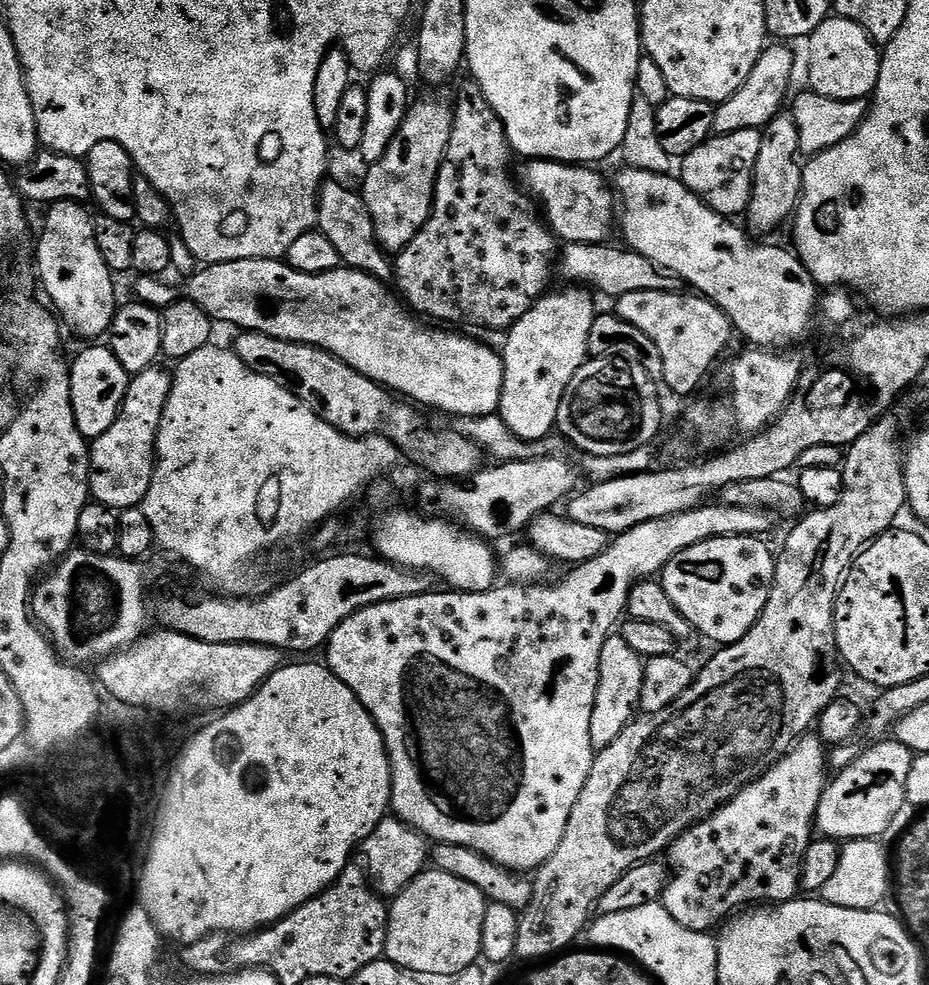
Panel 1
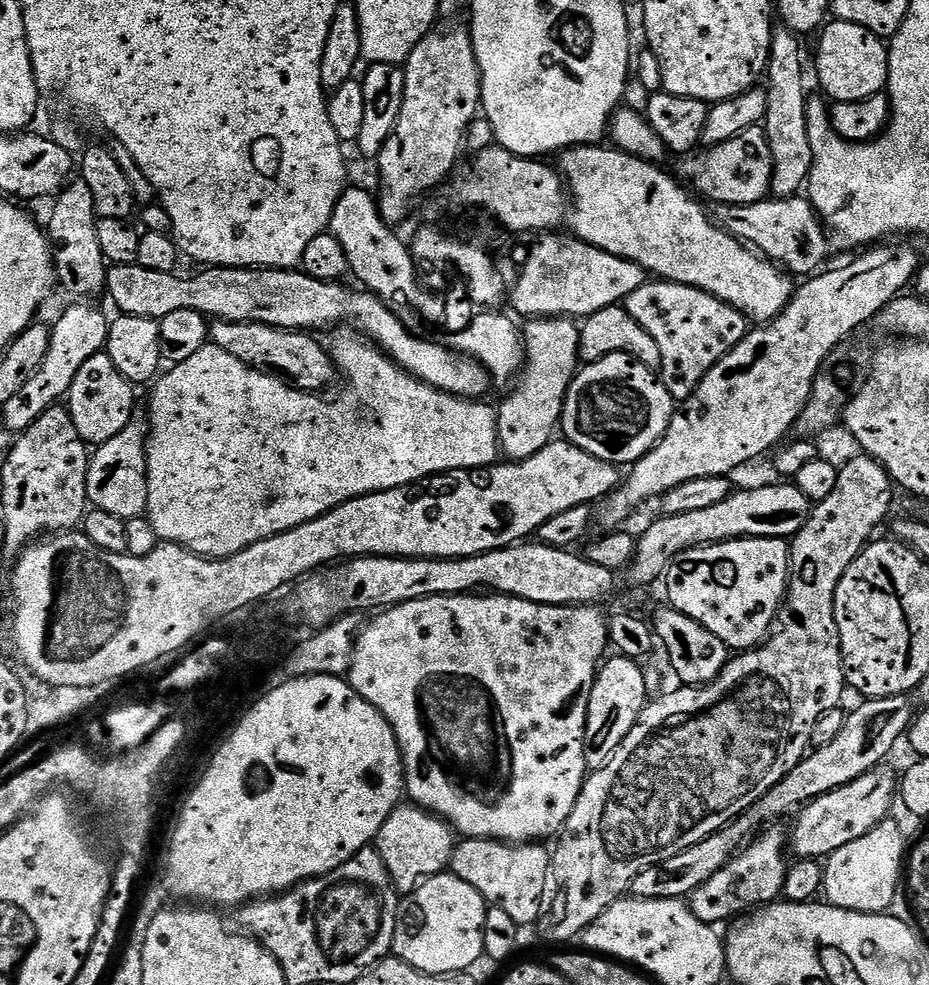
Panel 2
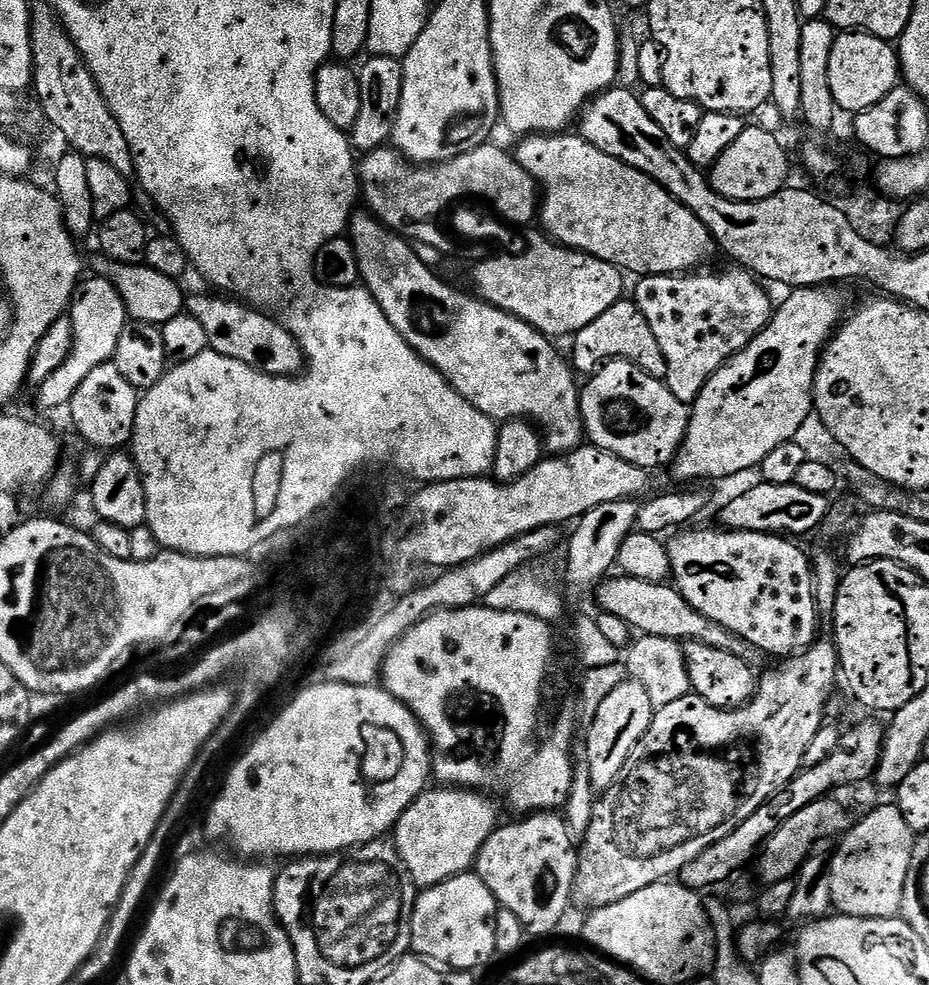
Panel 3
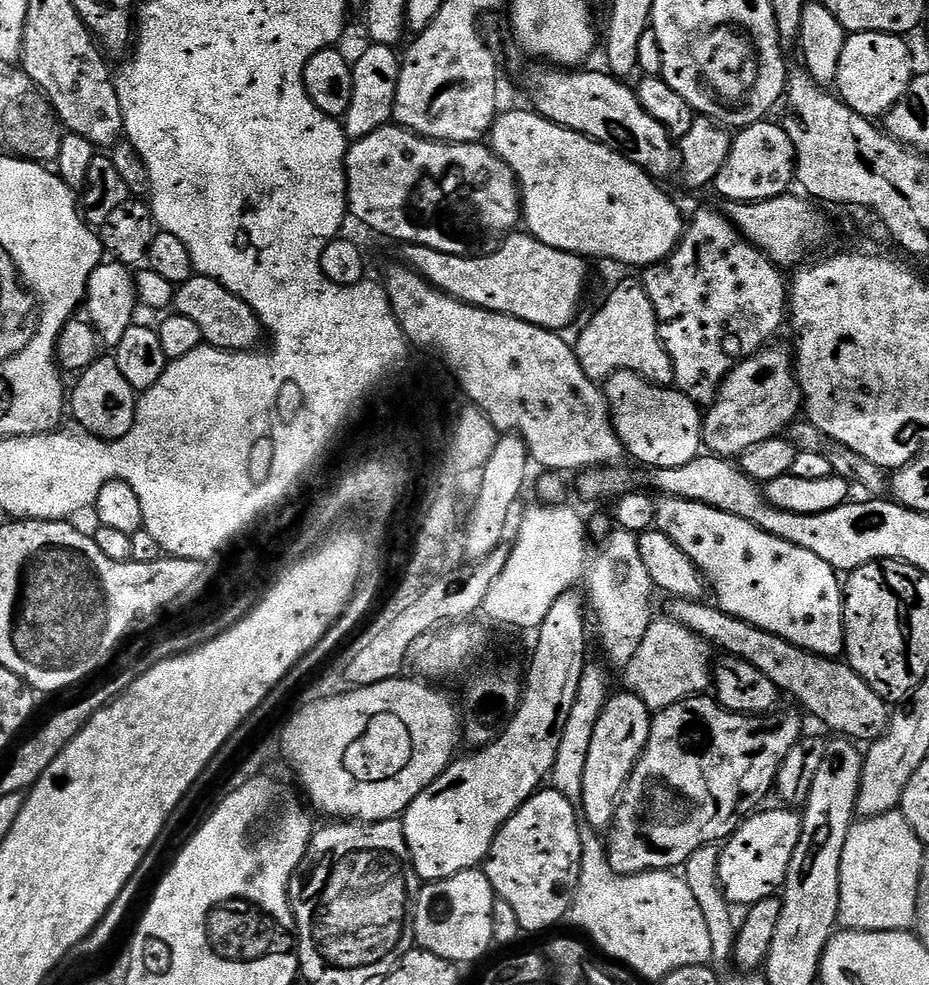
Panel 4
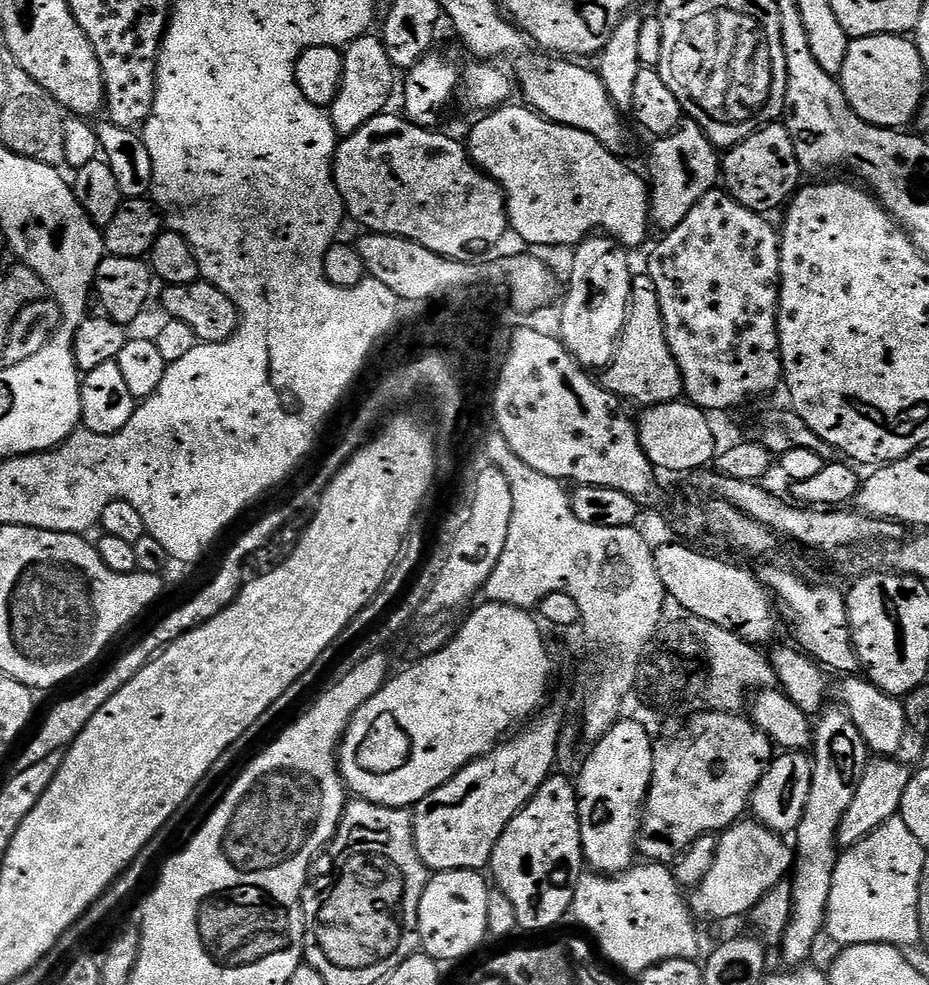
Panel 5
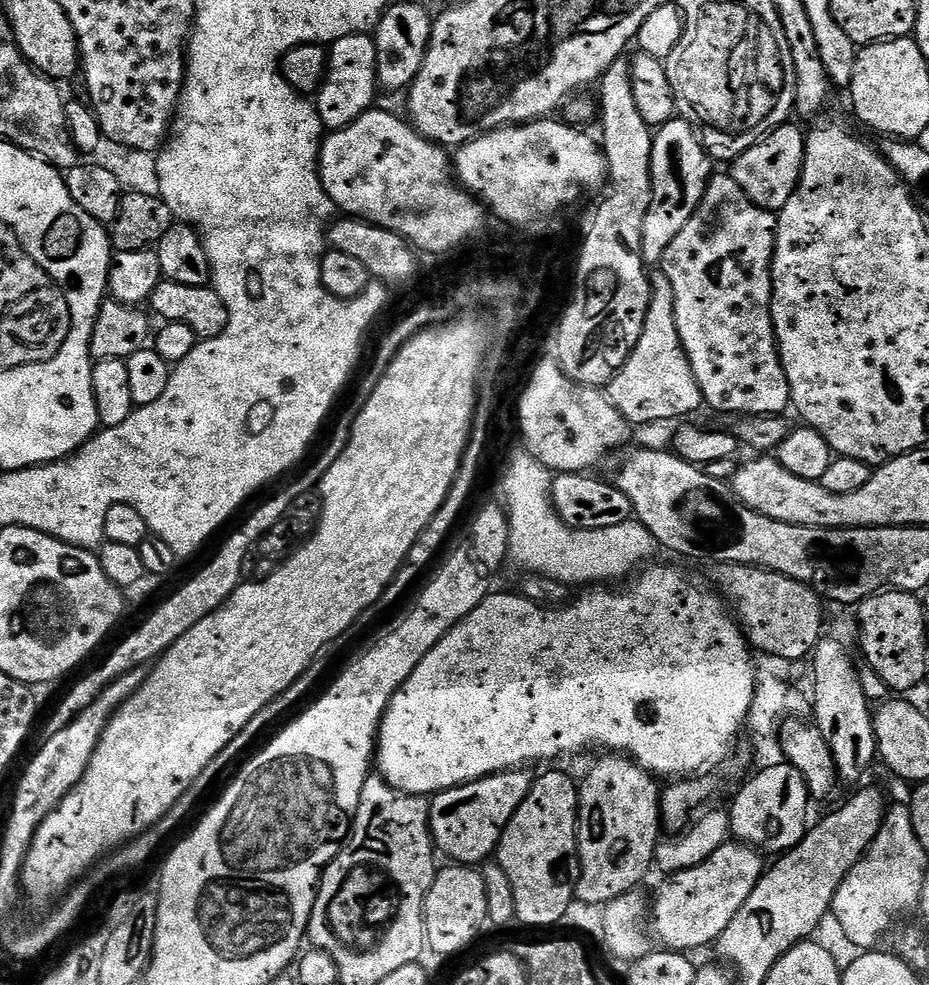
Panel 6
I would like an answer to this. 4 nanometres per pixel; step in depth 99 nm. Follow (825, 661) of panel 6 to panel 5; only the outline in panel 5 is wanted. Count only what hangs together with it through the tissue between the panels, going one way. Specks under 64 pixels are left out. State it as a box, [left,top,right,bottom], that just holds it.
[782,710,870,966]

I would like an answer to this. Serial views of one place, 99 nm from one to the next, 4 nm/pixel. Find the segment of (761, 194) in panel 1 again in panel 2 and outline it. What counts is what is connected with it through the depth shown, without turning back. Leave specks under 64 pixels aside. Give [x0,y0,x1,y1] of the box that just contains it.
[762,26,812,198]

